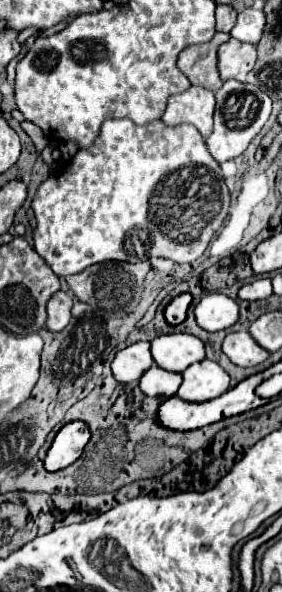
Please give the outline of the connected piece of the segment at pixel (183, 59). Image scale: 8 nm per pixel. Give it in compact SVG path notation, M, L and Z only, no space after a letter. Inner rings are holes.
M216 33L216 37L206 45L190 45L180 53L178 69L190 79L192 85L210 91L218 91L222 87L222 79L216 67L216 51L228 39L228 33Z

